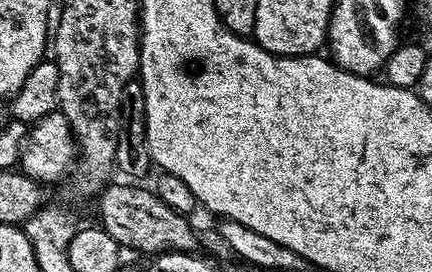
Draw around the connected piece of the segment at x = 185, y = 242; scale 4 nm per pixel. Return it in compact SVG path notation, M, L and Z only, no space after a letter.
M109 184L100 191L97 202L97 214L101 229L109 233L109 235L117 241L126 251L138 250L141 254L149 254L148 256L156 256L171 250L179 250L189 252L194 249L193 246L193 226L189 223L190 219L186 215L175 212L171 208L167 208L167 204L163 204L163 200L159 200L159 196L152 189L144 190L141 184L129 184L133 186L113 186Z

